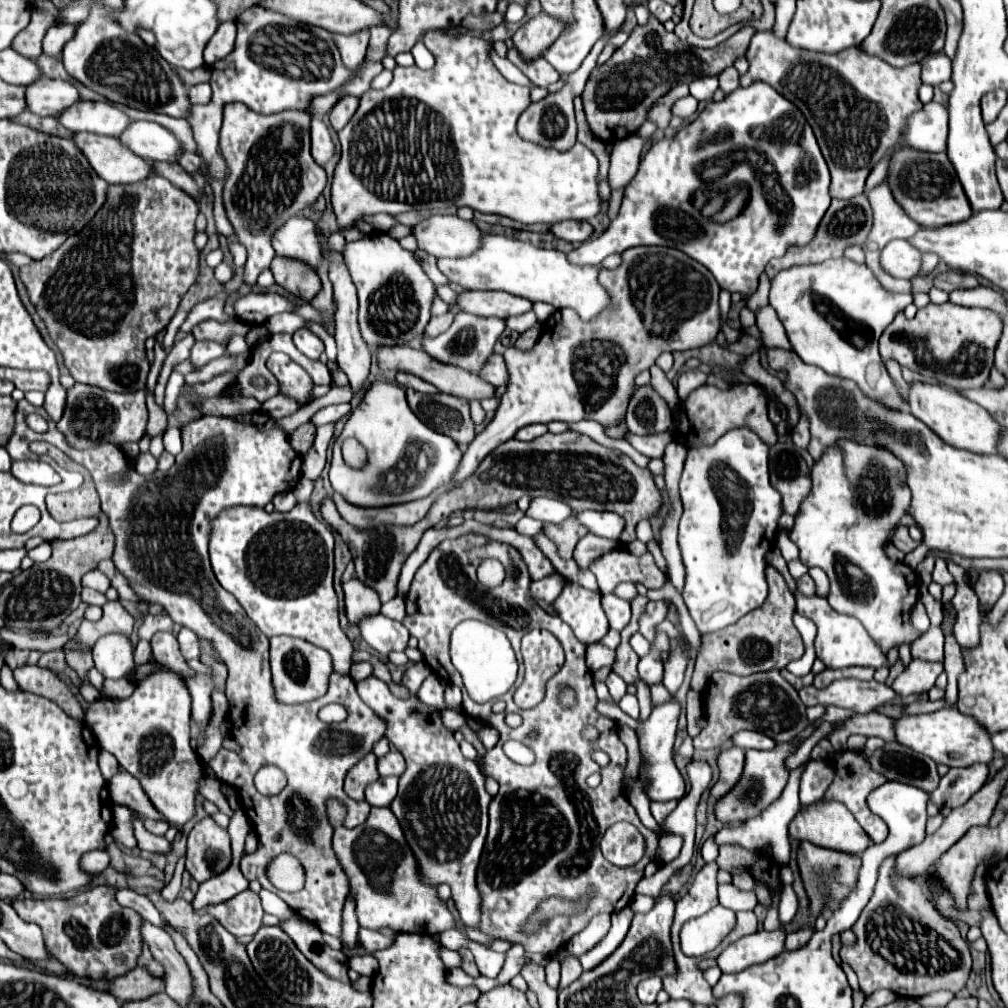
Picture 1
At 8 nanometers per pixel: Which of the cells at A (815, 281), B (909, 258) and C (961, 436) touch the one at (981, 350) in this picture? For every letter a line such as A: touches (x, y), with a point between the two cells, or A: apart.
A: touches (881, 334)
B: apart
C: touches (945, 385)

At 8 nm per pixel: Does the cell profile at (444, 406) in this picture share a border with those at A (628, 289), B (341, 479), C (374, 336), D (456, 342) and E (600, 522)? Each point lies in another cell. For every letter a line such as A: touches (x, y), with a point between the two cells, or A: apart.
A: touches (470, 441)
B: touches (428, 425)
C: apart
D: apart
E: apart

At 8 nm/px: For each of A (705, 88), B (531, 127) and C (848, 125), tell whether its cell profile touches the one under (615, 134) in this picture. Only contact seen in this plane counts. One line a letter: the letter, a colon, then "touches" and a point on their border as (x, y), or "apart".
A: touches (702, 77)
B: touches (587, 79)
C: touches (749, 43)

